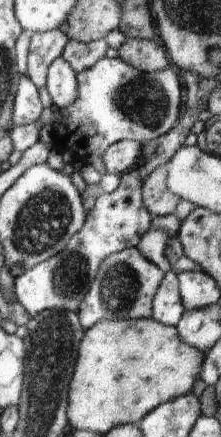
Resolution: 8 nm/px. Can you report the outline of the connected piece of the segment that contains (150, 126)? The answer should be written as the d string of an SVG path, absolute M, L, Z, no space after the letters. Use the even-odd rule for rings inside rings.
M104 56L95 66L77 75L78 97L62 110L62 118L49 127L52 151L82 166L94 154L102 158L112 144L123 139L146 143L167 135L180 112L180 82L169 68L142 72L127 61Z

